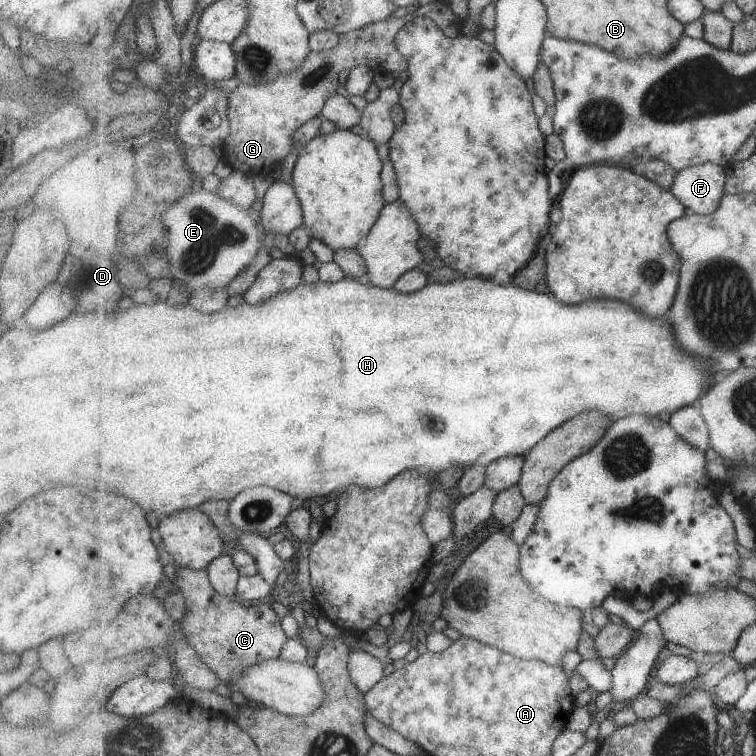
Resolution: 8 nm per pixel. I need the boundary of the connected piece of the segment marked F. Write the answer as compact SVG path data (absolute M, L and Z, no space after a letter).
M712 162L680 170L670 188L689 212L713 214L726 194L727 169Z

